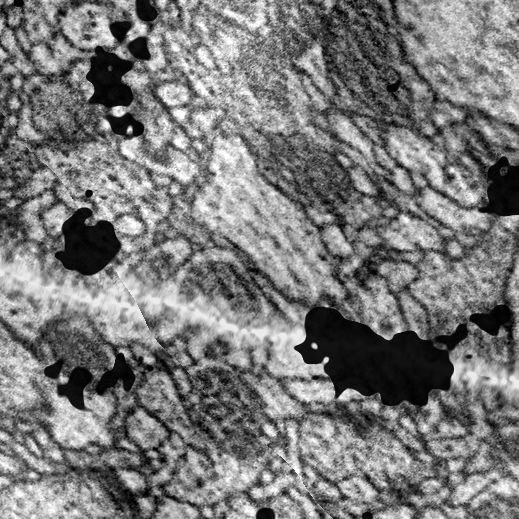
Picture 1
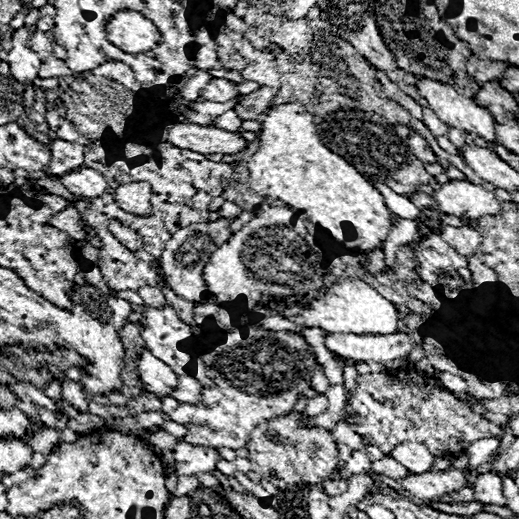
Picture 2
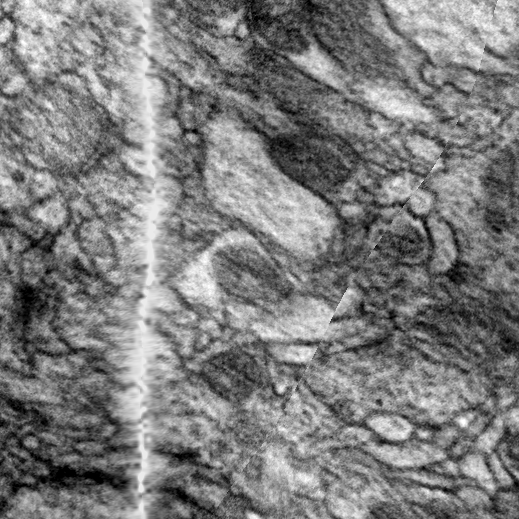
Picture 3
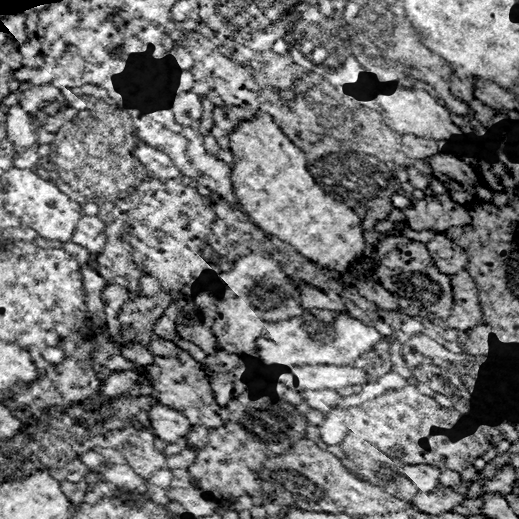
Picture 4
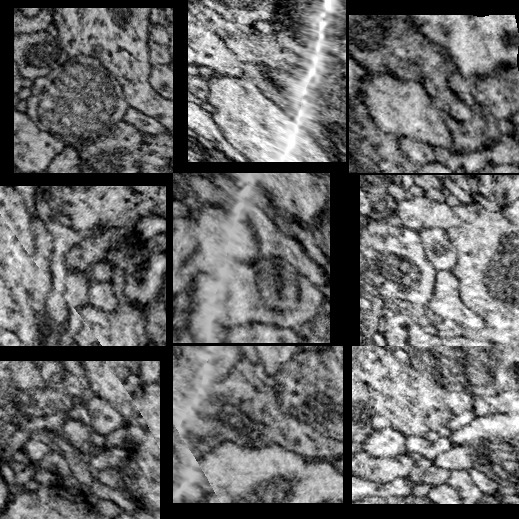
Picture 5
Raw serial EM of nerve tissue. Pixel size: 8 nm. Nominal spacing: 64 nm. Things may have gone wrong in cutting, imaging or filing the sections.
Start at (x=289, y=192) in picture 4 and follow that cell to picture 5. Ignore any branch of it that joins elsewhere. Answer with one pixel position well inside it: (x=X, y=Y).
(x=267, y=137)

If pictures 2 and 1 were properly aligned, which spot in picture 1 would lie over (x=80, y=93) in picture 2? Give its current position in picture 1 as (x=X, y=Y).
(x=38, y=92)

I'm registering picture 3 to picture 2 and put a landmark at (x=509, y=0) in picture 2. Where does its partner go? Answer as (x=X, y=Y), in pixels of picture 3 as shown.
(x=469, y=10)

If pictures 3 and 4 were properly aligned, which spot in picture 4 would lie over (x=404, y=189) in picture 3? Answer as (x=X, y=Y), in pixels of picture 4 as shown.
(x=442, y=217)

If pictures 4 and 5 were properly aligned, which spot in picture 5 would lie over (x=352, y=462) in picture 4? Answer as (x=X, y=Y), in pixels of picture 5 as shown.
(x=290, y=397)

